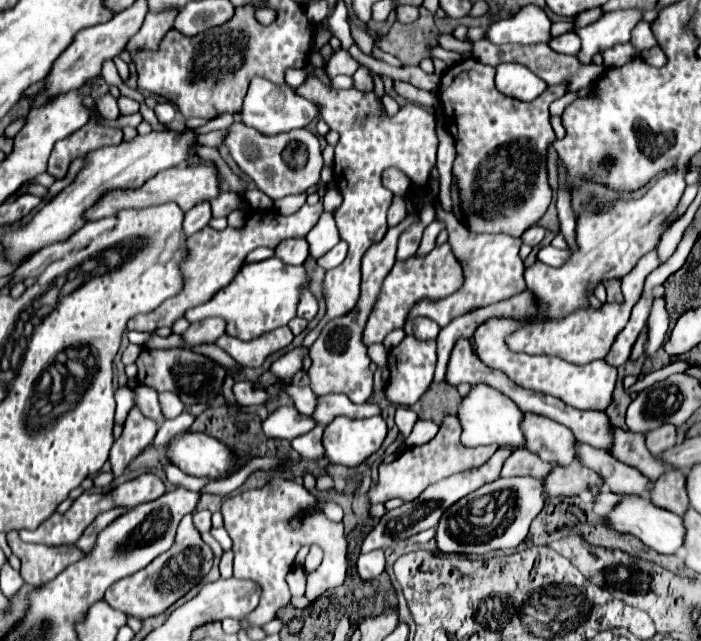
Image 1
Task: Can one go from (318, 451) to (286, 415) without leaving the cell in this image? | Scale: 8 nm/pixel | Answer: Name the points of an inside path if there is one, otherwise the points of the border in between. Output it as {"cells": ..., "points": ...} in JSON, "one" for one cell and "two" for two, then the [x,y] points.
{"cells":"two","points":[[291,441],[294,438],[297,438],[298,436],[302,436],[302,434],[305,434],[307,431],[312,430],[312,428],[317,423]]}

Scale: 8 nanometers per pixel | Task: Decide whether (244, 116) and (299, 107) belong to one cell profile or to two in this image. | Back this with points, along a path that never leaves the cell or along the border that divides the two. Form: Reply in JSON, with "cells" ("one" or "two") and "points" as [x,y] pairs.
{"cells":"one","points":[[279,115]]}

